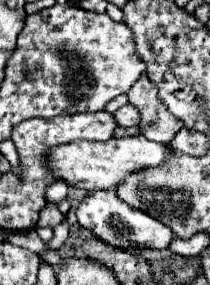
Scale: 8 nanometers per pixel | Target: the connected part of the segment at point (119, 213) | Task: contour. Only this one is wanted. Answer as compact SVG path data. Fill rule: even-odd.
M100 190L100 192L92 192L88 198L82 200L82 204L76 210L78 222L80 226L88 228L96 238L104 240L106 244L112 244L116 248L168 248L170 242L174 240L172 230L164 224L160 224L158 220L154 220L152 216L144 214L144 212L136 212L132 208L128 208L124 202L118 200L114 190Z

